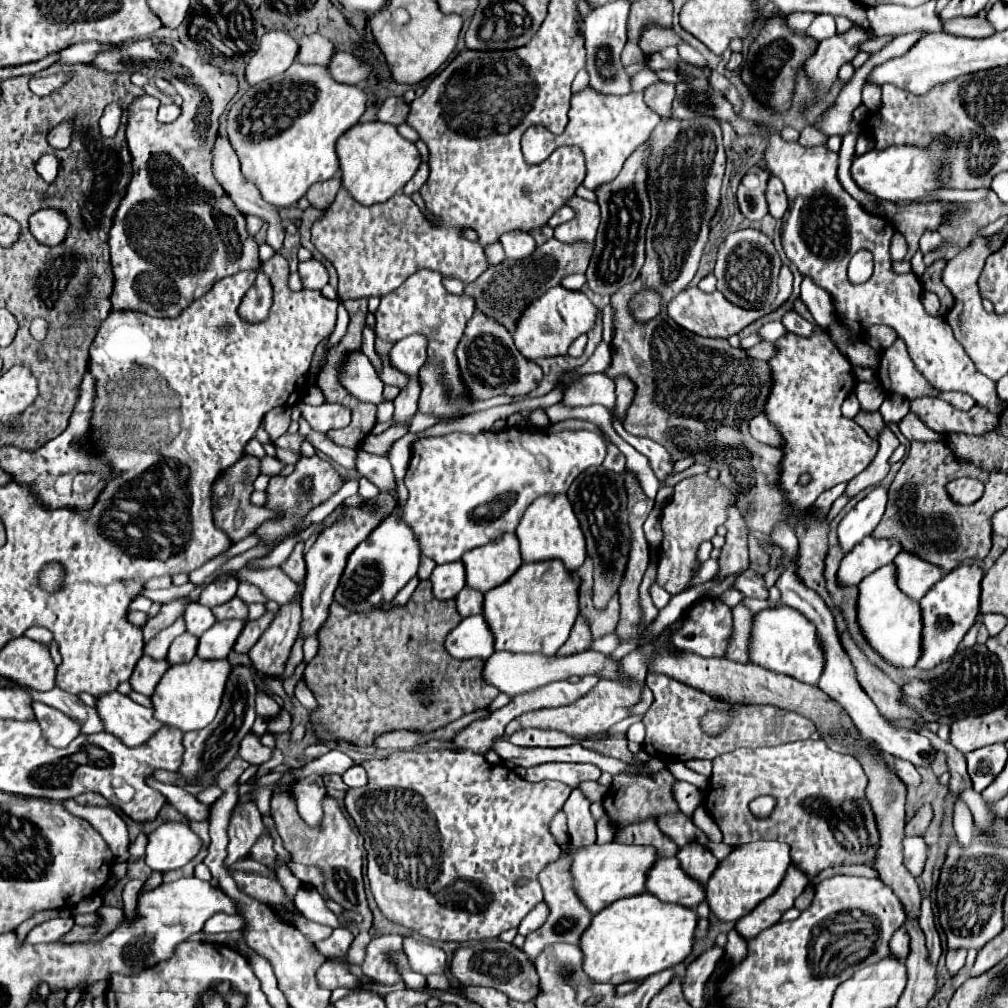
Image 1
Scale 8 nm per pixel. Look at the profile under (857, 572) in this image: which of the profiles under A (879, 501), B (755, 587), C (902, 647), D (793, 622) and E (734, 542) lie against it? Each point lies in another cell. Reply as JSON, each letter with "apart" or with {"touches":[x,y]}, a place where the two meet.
{"A":{"touches":[858,542]},"B":"apart","C":{"touches":[875,569]},"D":"apart","E":"apart"}

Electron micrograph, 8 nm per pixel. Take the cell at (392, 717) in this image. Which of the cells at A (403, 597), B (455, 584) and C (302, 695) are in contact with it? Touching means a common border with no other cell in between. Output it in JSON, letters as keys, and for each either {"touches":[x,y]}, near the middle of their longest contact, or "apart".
{"A":{"touches":[401,605]},"B":{"touches":[435,595]},"C":{"touches":[312,695]}}

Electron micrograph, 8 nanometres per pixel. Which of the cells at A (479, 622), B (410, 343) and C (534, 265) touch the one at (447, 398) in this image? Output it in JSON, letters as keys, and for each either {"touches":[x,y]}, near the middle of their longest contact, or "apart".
{"A":"apart","B":{"touches":[426,348]},"C":{"touches":[471,298]}}

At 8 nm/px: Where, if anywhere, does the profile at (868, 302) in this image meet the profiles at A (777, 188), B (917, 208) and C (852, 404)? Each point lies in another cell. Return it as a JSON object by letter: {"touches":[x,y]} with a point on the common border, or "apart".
{"A":{"touches":[785,192]},"B":{"touches":[890,222]},"C":"apart"}

